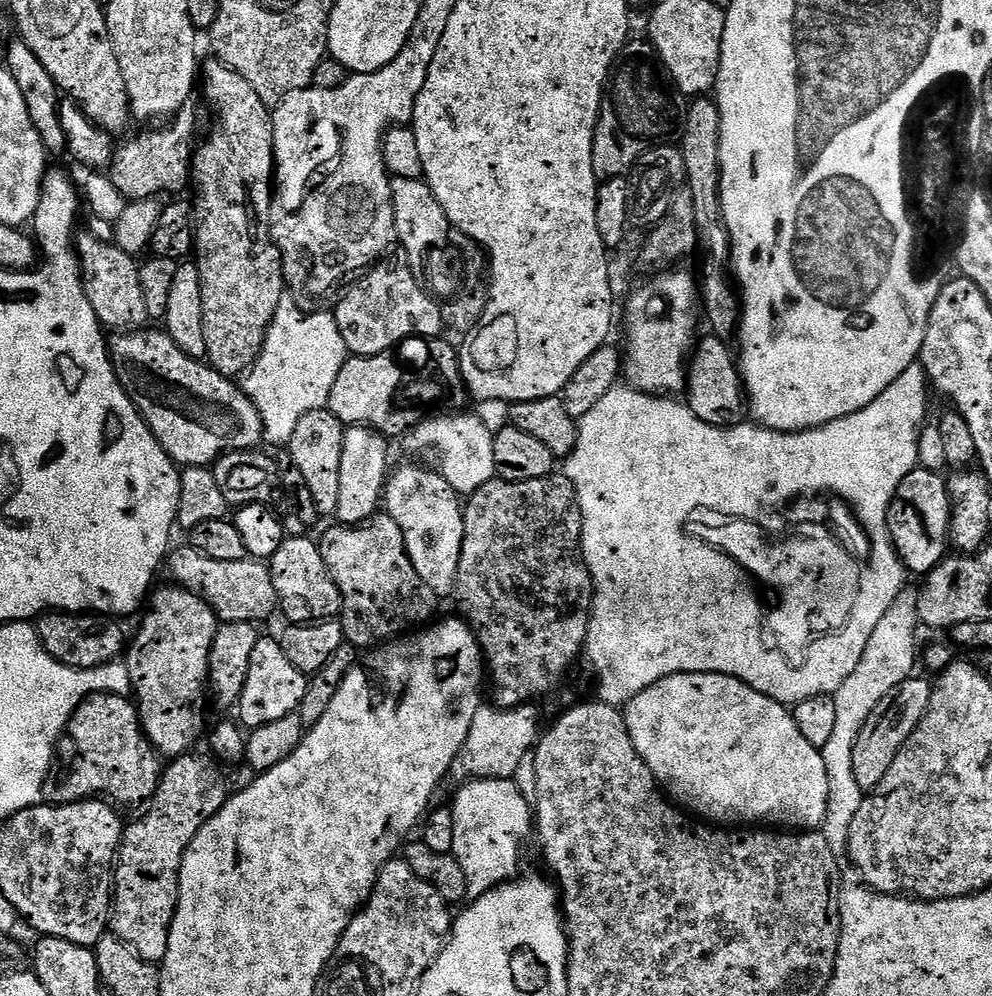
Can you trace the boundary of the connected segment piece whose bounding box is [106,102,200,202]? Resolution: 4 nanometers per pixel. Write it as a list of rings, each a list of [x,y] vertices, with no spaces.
[[[189,102],[165,123],[161,132],[144,132],[137,140],[115,149],[112,163],[106,174],[110,182],[124,196],[125,201],[151,200],[163,197],[163,192],[180,192],[190,184],[192,175],[192,157],[196,155],[198,139],[196,127],[200,116],[196,113],[195,103]]]

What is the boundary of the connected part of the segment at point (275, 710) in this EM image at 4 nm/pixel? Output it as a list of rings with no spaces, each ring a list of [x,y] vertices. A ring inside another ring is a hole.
[[[257,639],[254,654],[250,654],[250,670],[246,674],[246,686],[240,695],[239,723],[245,729],[251,730],[258,726],[266,726],[266,722],[278,722],[278,718],[286,718],[291,712],[299,709],[308,689],[308,682],[309,677],[302,675],[290,663],[290,658],[282,654],[279,639]]]

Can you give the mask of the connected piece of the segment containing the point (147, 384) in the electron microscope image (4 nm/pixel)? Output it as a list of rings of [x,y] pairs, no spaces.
[[[137,330],[113,335],[110,340],[110,355],[118,382],[135,402],[137,410],[144,415],[149,430],[171,460],[180,466],[207,468],[227,452],[259,449],[264,440],[264,423],[243,387],[217,372],[205,361],[190,358],[176,345],[174,338],[168,336],[167,331],[148,331]]]

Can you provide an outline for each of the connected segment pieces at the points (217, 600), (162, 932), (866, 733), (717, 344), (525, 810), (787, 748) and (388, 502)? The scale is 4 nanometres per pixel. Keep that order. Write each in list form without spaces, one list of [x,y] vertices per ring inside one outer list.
[[[184,546],[175,552],[176,549],[166,560],[166,568],[172,571],[172,576],[176,579],[173,581],[202,596],[221,621],[251,624],[261,622],[272,611],[277,611],[278,595],[272,581],[272,569],[267,563],[251,558],[238,562],[214,562],[214,558],[206,558],[206,554],[191,546]]]
[[[196,755],[177,756],[169,768],[167,765],[163,769],[155,797],[143,813],[145,816],[125,827],[116,858],[111,931],[143,960],[155,965],[166,958],[170,926],[180,897],[182,858],[198,830],[222,810],[230,795],[225,773],[220,773],[221,765],[207,755]]]
[[[909,678],[898,682],[874,710],[870,710],[870,718],[866,718],[866,726],[862,726],[862,734],[858,734],[858,742],[854,742],[854,778],[858,782],[859,791],[867,794],[886,778],[886,770],[894,766],[894,758],[902,750],[902,746],[914,734],[914,730],[922,722],[926,710],[930,706],[932,684],[929,681]]]
[[[705,335],[704,341],[701,339],[695,345],[690,356],[690,363],[686,368],[686,403],[689,410],[694,413],[702,422],[710,426],[719,428],[733,428],[735,424],[743,424],[746,420],[746,393],[744,390],[744,379],[740,377],[737,357],[730,349],[729,341],[719,340],[717,336]]]
[[[515,779],[469,780],[461,783],[456,801],[450,804],[454,818],[454,846],[451,855],[456,857],[462,874],[466,874],[469,897],[486,895],[500,884],[517,879],[520,868],[520,851],[524,839],[534,828],[534,808],[520,793]]]
[[[701,672],[674,674],[642,690],[642,694],[638,694],[623,705],[622,711],[626,730],[630,734],[630,742],[634,742],[634,750],[638,750],[642,762],[650,766],[650,774],[654,774],[657,784],[681,809],[695,814],[701,821],[715,822],[720,826],[783,826],[788,830],[816,830],[823,825],[830,798],[830,782],[826,778],[823,751],[810,746],[810,742],[802,738],[802,730],[798,730],[791,711],[785,705],[779,704],[774,698],[766,698],[766,694],[758,694],[758,690],[746,686],[746,682],[726,674],[702,674]]]
[[[400,468],[391,473],[382,497],[387,515],[398,522],[410,562],[418,570],[418,578],[434,590],[437,598],[452,596],[456,591],[458,562],[464,541],[464,510],[461,497],[435,470]]]

